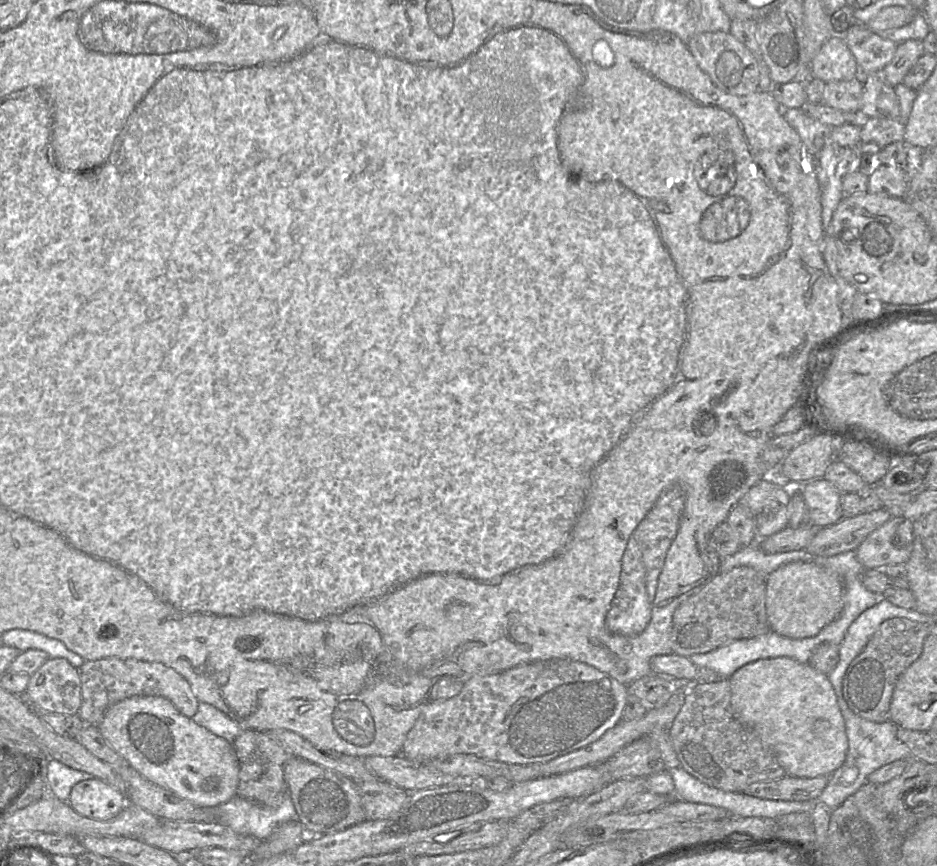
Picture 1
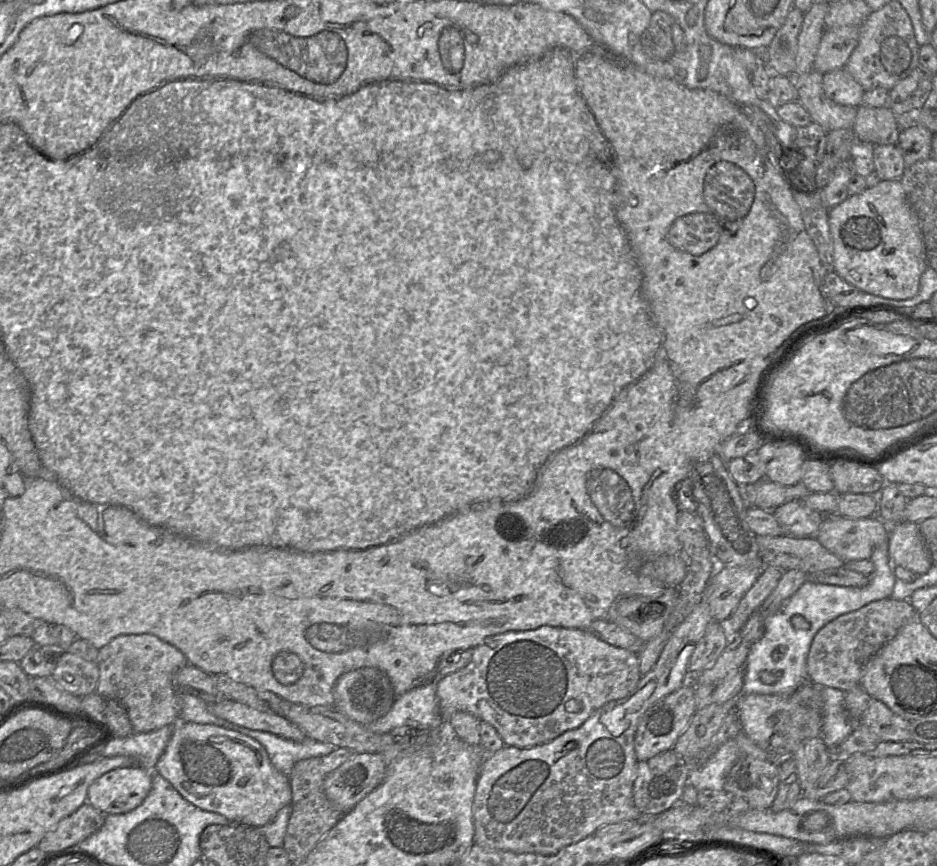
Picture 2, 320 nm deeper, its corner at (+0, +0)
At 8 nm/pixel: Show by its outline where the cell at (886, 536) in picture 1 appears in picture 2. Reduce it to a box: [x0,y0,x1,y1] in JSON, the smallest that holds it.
[815,516,890,561]

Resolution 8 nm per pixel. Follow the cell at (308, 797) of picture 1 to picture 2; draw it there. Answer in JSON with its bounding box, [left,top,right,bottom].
[209,699,306,741]

